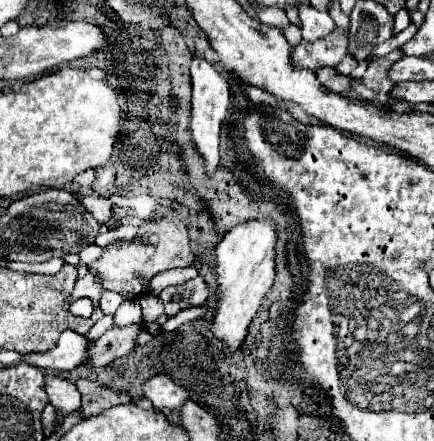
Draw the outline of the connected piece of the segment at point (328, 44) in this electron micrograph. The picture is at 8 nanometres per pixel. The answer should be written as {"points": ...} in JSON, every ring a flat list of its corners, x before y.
{"points":[[336,28,334,34,316,40,316,42,306,42,302,40,300,46,294,48,292,60,300,64,300,68,316,70,318,66,338,66,344,52,348,46,348,38,342,32,342,28]]}

